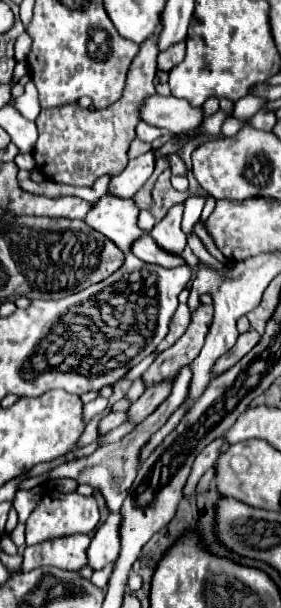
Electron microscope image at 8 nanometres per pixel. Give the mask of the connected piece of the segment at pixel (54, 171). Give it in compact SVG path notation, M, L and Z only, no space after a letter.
M152 36L146 44L140 46L140 52L130 66L122 98L102 110L90 112L80 108L78 102L56 108L42 108L40 116L36 118L38 142L34 148L34 160L48 180L70 186L92 186L100 176L114 178L126 168L128 146L134 140L134 128L140 122L140 108L146 98L156 94L156 56L158 54L154 52Z

